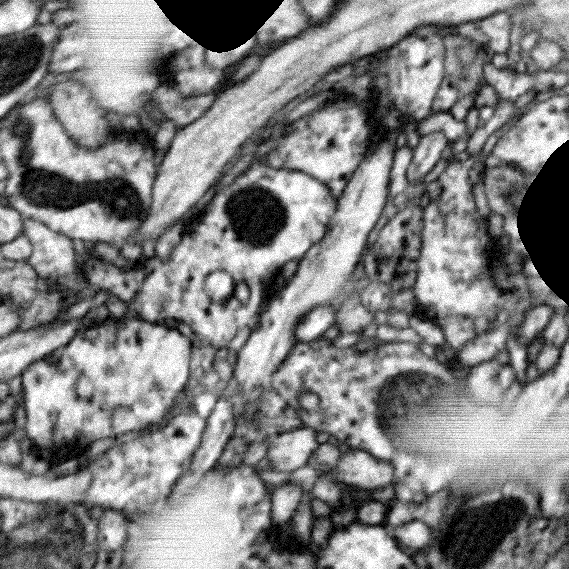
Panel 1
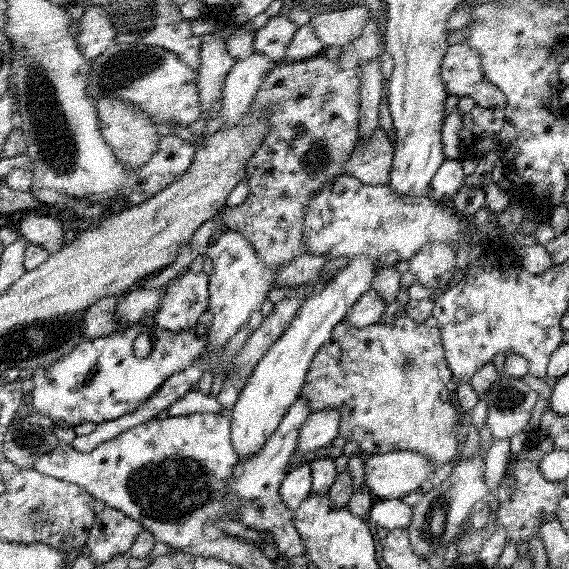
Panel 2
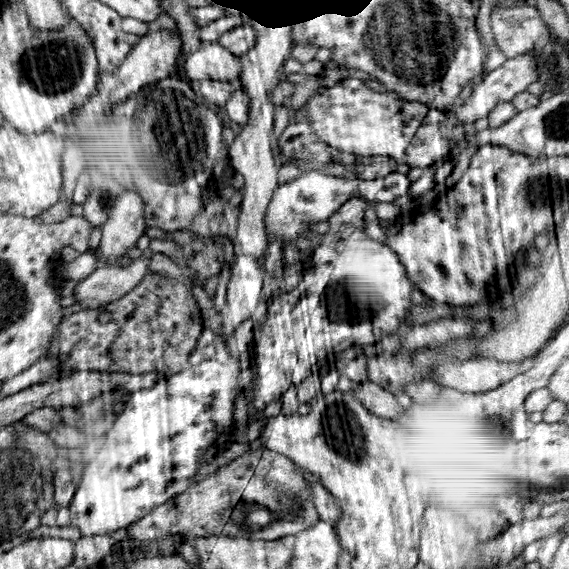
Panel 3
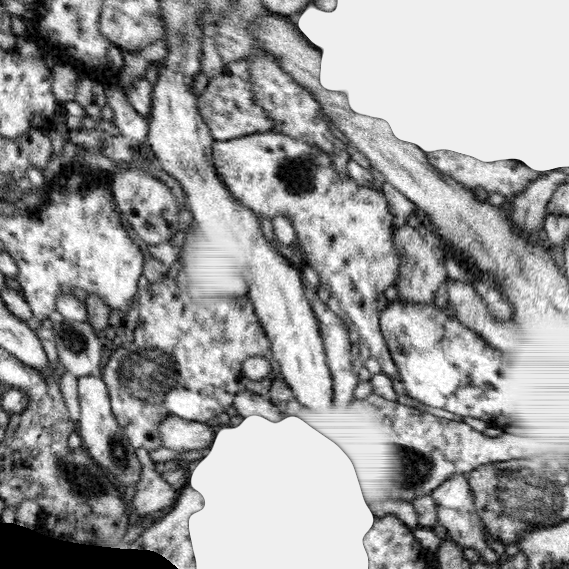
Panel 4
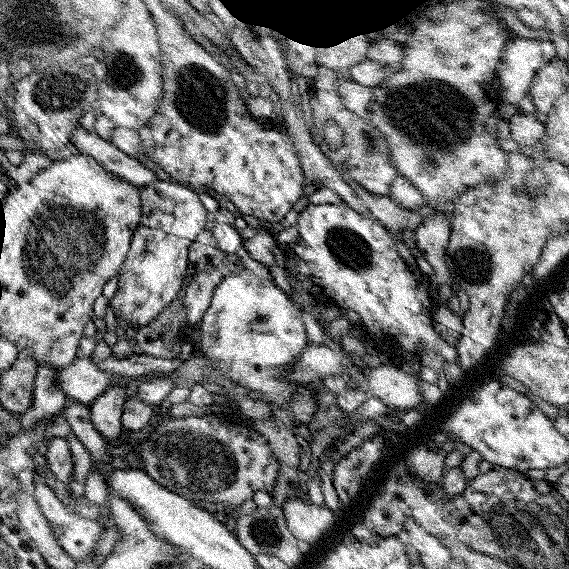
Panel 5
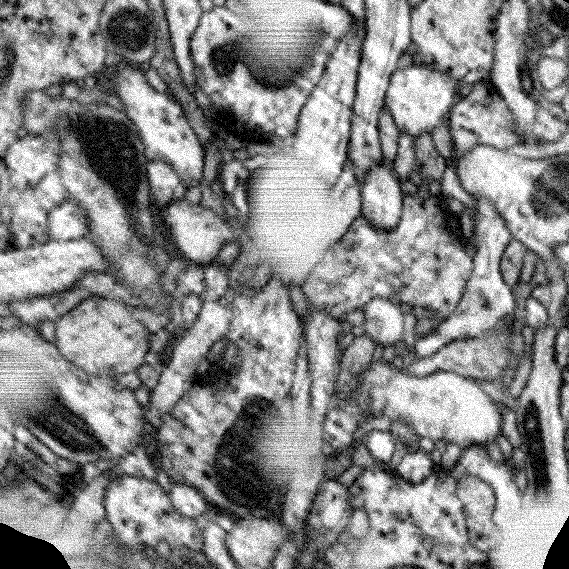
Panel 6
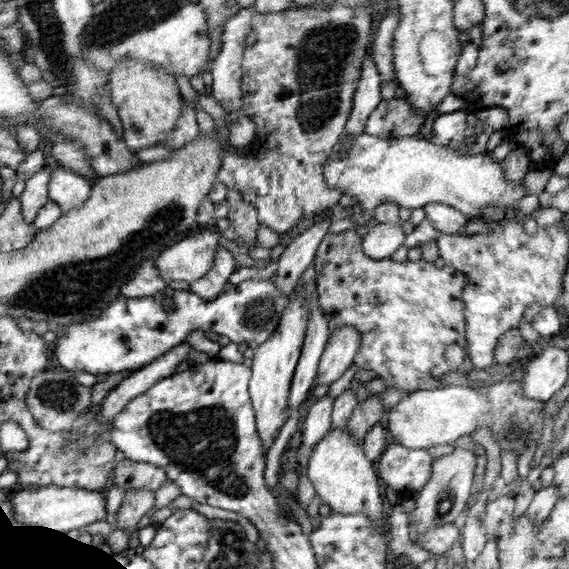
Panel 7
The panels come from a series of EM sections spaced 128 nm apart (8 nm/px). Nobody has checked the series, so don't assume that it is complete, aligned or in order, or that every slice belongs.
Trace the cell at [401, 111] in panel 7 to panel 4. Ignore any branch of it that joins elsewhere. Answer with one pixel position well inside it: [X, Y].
[230, 114]

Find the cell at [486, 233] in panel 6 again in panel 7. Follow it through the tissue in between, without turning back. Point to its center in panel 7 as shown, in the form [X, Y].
[506, 268]

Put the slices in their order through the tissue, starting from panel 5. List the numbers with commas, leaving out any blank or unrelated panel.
5, 3, 1, 4, 2, 7, 6

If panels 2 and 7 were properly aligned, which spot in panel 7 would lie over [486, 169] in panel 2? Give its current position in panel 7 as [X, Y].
[495, 117]

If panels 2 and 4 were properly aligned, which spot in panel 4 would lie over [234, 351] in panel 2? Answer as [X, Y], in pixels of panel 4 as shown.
[344, 323]

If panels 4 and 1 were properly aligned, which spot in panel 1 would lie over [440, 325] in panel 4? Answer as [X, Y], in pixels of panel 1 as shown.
[122, 336]

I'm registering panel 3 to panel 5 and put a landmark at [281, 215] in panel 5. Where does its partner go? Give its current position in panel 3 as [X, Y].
[403, 249]

